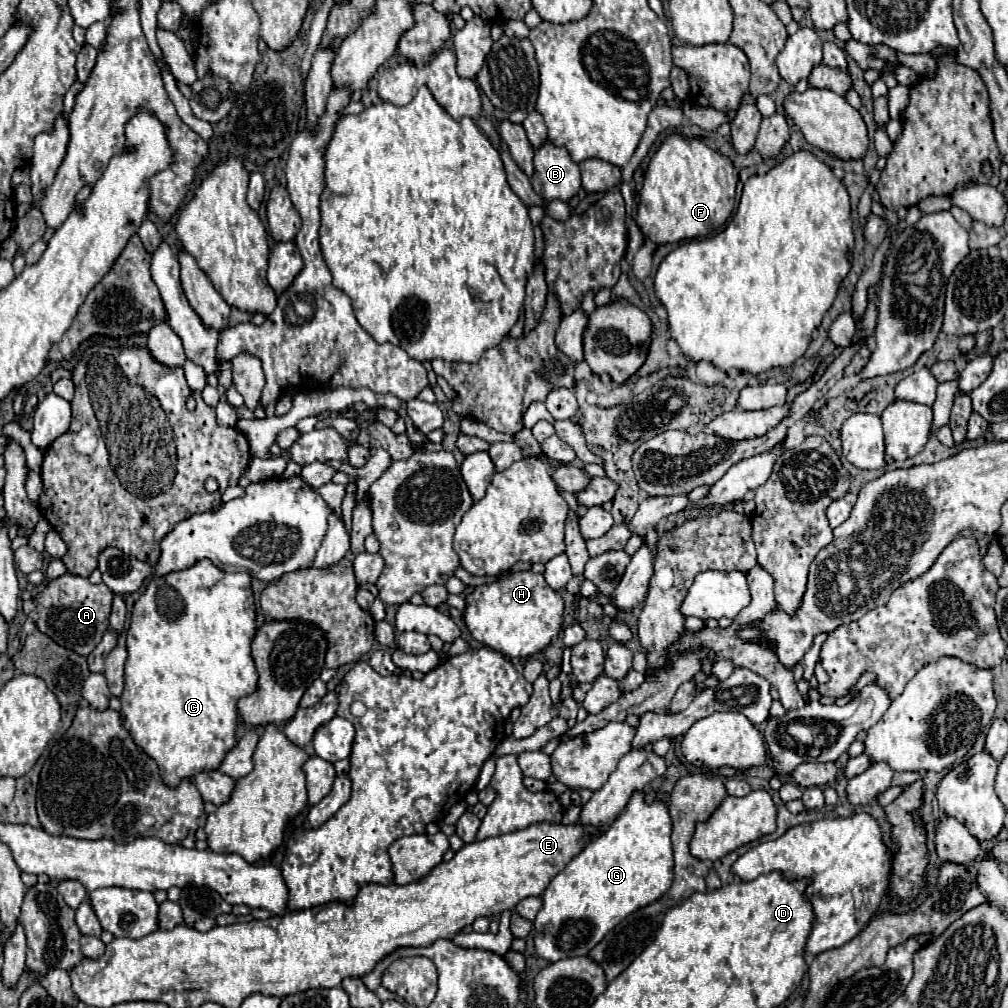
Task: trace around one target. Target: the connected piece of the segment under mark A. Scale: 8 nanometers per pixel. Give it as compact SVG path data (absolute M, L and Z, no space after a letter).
M67 572L61 578L49 580L49 584L37 594L35 624L43 634L51 636L51 640L55 640L59 646L71 648L81 656L89 656L109 626L107 620L111 614L111 598L113 592L105 584L95 586L89 582L89 578Z

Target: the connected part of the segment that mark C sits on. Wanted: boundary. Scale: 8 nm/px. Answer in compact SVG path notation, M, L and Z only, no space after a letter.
M209 560L165 576L153 576L147 590L135 602L127 630L129 656L125 664L125 690L121 694L121 718L135 744L157 762L167 786L175 788L185 778L217 770L223 756L237 744L237 700L257 688L257 668L251 658L255 630L251 576L247 572L227 574Z

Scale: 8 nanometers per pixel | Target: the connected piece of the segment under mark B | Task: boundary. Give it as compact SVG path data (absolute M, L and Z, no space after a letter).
M545 142L535 150L535 174L531 184L543 200L563 200L567 202L581 188L579 166L571 160L567 148Z

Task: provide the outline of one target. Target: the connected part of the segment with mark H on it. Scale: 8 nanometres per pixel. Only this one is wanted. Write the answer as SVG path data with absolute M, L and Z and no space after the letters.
M503 572L491 584L473 586L465 596L463 620L471 636L509 658L529 658L545 650L563 622L563 598L537 572Z

